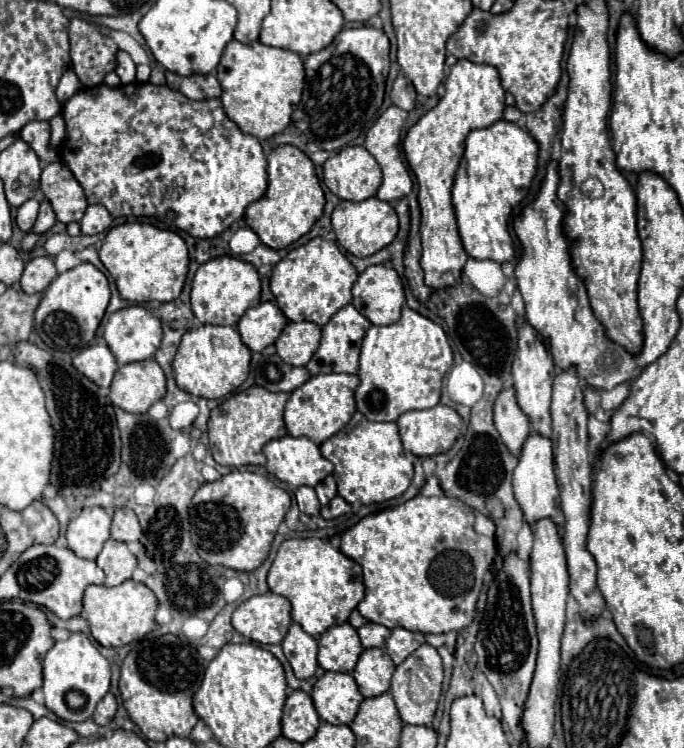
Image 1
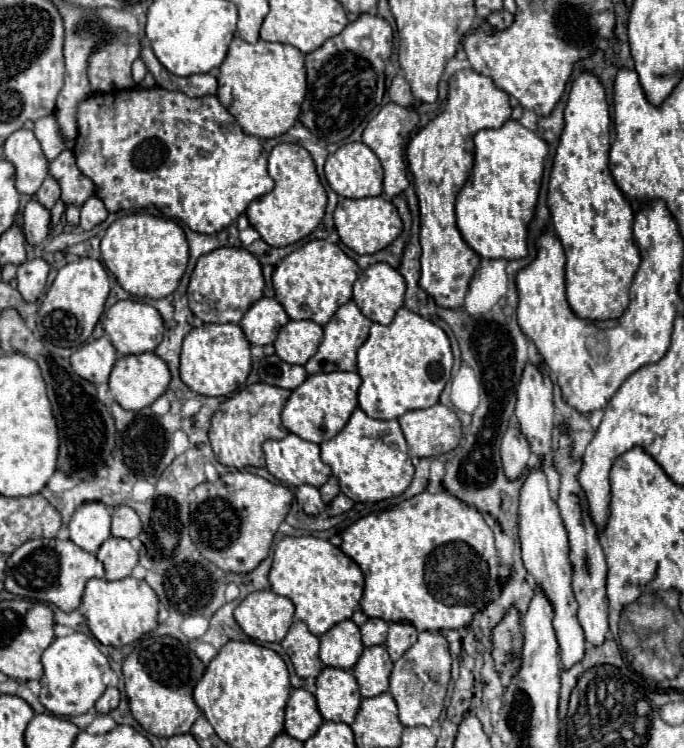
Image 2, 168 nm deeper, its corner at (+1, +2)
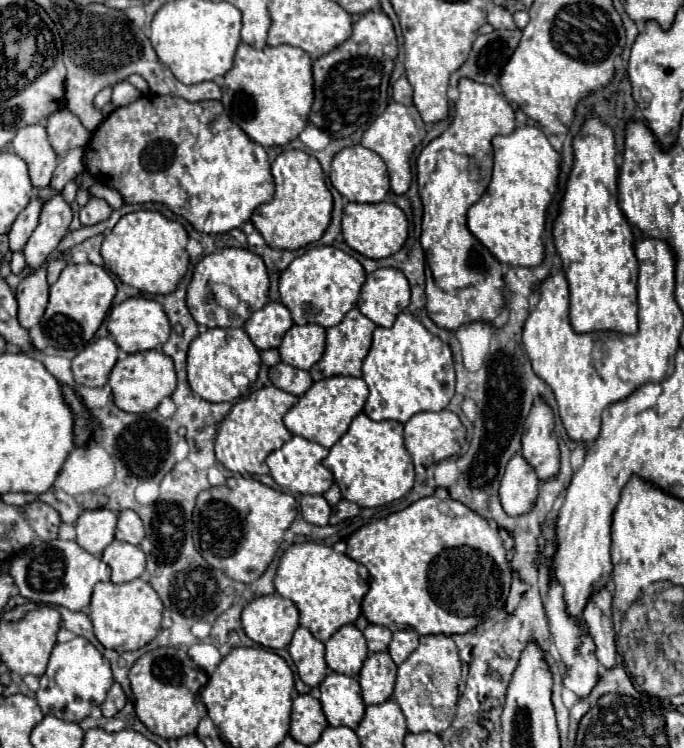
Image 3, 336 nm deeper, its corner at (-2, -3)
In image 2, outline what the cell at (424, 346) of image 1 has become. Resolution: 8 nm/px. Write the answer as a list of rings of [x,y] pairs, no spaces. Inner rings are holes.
[[[401,307],[389,325],[371,325],[369,337],[357,353],[357,373],[363,379],[359,387],[359,407],[375,419],[397,419],[411,409],[431,407],[439,401],[439,395],[451,377],[451,367],[453,355],[445,331],[421,315],[409,311],[407,307]]]

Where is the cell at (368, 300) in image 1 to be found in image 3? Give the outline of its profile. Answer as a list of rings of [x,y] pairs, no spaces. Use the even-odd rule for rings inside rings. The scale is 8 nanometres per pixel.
[[[378,268],[376,272],[368,274],[358,296],[358,310],[366,318],[370,318],[376,326],[382,326],[382,328],[390,328],[398,312],[402,312],[408,304],[410,304],[410,284],[406,276],[396,268]]]

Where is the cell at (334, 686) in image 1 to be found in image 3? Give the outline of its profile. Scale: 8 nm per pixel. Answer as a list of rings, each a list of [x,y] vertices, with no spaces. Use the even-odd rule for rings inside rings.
[[[328,672],[324,682],[320,684],[320,702],[330,726],[348,726],[352,730],[358,728],[364,716],[364,702],[360,694],[360,684],[356,678]]]

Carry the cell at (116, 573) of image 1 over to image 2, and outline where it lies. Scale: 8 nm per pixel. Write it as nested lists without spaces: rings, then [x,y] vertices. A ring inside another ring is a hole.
[[[109,537],[99,547],[97,559],[105,565],[105,579],[107,581],[117,581],[117,579],[125,579],[125,577],[131,575],[133,567],[139,561],[139,555],[127,539]]]

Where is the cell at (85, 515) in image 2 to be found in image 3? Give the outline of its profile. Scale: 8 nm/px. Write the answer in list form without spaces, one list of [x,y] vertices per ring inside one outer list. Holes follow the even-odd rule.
[[[106,508],[84,510],[76,522],[76,542],[90,554],[102,556],[104,548],[114,540],[116,514]]]

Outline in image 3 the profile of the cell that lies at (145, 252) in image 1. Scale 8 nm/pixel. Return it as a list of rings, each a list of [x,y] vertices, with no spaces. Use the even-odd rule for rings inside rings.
[[[138,210],[120,218],[120,222],[104,238],[102,258],[106,268],[124,284],[144,294],[170,294],[188,270],[190,261],[186,242],[188,234],[180,222],[168,220],[160,212]]]

